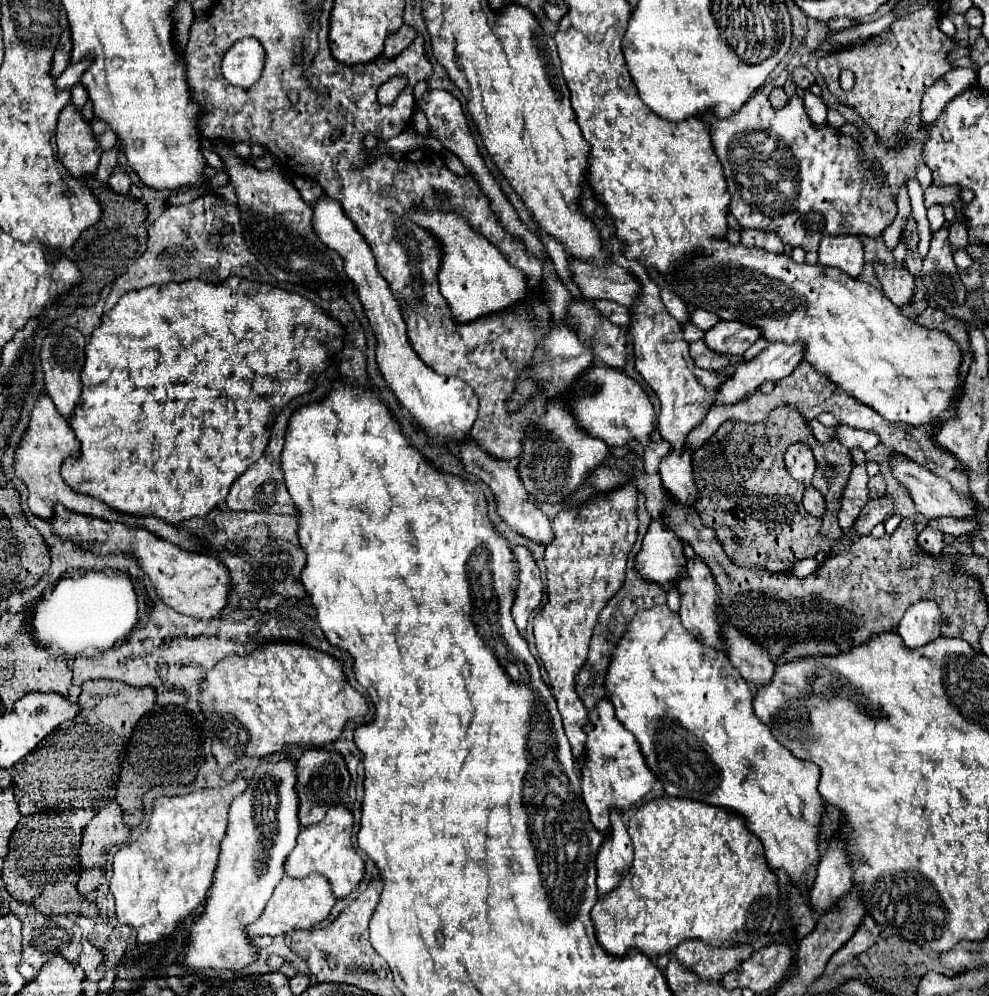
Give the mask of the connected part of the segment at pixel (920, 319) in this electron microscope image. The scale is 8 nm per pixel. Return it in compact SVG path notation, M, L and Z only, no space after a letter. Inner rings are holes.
M928 307L924 313L920 313L916 317L916 323L920 323L922 327L928 327L928 329L938 329L938 331L950 333L950 337L962 347L962 365L960 365L960 373L958 373L958 381L962 383L966 379L968 365L970 365L970 359L972 359L970 349L968 349L966 333L960 331L964 323L960 319L954 319L954 317L946 315L942 309L934 309L934 307Z

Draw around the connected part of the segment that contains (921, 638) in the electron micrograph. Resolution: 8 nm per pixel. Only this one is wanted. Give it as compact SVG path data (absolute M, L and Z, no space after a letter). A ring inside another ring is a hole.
M924 599L908 607L898 625L898 633L908 647L924 647L940 637L942 611L938 603Z

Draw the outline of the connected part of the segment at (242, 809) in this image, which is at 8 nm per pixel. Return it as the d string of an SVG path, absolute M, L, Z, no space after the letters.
M262 759L254 777L248 781L246 791L234 797L228 833L222 841L210 895L190 927L190 945L186 949L184 963L192 971L202 967L240 971L244 965L254 961L256 949L250 945L242 927L262 913L262 907L270 899L274 887L284 877L282 863L296 847L296 837L302 829L298 819L296 783L294 759Z

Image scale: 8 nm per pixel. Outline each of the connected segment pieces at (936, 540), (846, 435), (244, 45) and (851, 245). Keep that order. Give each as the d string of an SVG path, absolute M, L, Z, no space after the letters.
M924 529L924 531L920 531L918 533L918 545L926 551L926 553L930 553L930 555L940 555L942 553L942 547L944 547L944 543L942 543L942 533L940 531L932 531L932 529Z
M836 425L836 427L834 427L834 437L840 439L840 443L846 445L850 451L852 451L852 449L870 451L872 447L876 447L876 435L872 435L872 433L868 433L868 431L850 429L850 427L846 427L846 425Z
M240 39L236 41L222 59L224 77L242 89L252 87L264 69L264 47L258 39Z
M824 235L818 255L822 265L836 267L850 277L858 277L862 273L864 251L856 235Z

